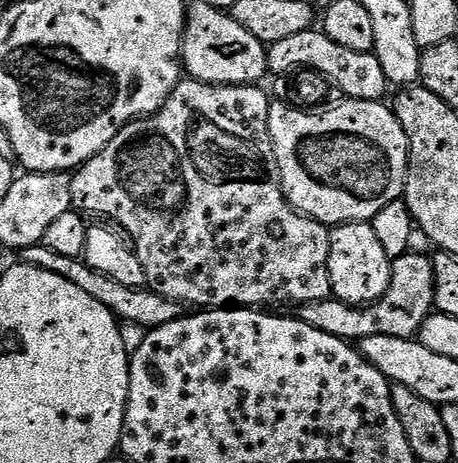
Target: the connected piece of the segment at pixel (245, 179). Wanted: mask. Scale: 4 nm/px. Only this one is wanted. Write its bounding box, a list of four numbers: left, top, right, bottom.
[72,77,333,308]

